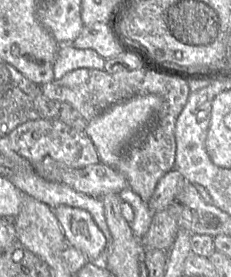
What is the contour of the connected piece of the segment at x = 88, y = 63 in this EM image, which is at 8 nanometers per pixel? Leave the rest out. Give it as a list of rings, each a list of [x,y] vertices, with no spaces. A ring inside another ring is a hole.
[[[59,44],[57,56],[53,65],[53,78],[60,79],[66,73],[88,68],[104,70],[105,59],[92,49],[77,49],[71,44]]]

